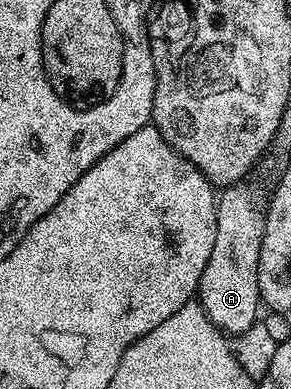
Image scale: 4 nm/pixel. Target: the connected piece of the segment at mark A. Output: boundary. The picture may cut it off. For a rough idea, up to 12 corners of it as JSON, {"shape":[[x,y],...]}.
{"shape":[[218,195],[217,240],[197,301],[215,329],[257,322],[267,202]]}

